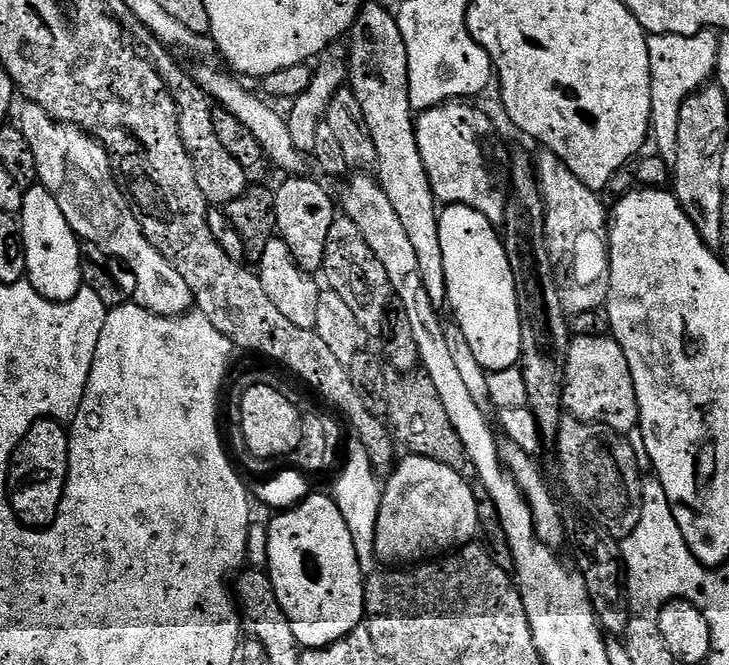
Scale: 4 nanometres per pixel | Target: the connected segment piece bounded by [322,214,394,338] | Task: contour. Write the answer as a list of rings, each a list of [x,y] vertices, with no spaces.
[[[337,215],[334,226],[330,226],[330,234],[326,237],[323,276],[325,280],[323,283],[334,294],[338,294],[342,302],[346,302],[354,318],[358,318],[358,326],[366,330],[369,338],[383,337],[384,315],[389,304],[394,300],[390,278],[386,278],[386,270],[382,262],[374,258],[374,250],[366,246],[366,238],[362,238],[362,230],[354,226],[349,216]]]

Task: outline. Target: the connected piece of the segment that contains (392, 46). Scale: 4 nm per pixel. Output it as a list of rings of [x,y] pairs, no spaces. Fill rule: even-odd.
[[[368,2],[352,26],[346,47],[350,87],[362,106],[362,114],[366,114],[370,138],[374,138],[374,172],[379,179],[380,189],[386,198],[390,198],[414,246],[418,270],[422,270],[422,283],[430,294],[430,302],[443,305],[447,301],[448,291],[446,270],[442,266],[442,246],[438,242],[438,201],[432,192],[426,166],[422,166],[422,154],[418,154],[416,121],[410,102],[406,42],[402,42],[402,30],[390,22],[390,12],[388,16],[382,5]]]

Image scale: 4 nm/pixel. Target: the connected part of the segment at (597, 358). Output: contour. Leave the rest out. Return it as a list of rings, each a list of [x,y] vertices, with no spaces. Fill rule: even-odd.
[[[611,335],[580,336],[571,341],[568,346],[568,355],[562,361],[564,374],[564,388],[562,391],[562,404],[569,417],[587,421],[590,424],[605,424],[613,432],[628,434],[640,422],[638,400],[634,394],[634,382],[630,378],[630,366],[626,362],[626,354],[622,346],[613,340]],[[592,364],[605,364],[600,372],[600,388],[604,391],[604,405],[601,408],[591,408],[588,403],[592,400],[592,376],[588,371]]]

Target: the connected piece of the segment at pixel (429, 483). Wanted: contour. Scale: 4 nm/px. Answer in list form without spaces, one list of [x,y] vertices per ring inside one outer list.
[[[411,454],[403,458],[405,460],[400,465],[397,463],[391,469],[392,477],[388,484],[386,480],[380,494],[374,537],[375,559],[385,560],[388,566],[416,566],[473,543],[477,539],[476,531],[480,528],[480,508],[476,505],[471,486],[464,481],[465,473],[450,466],[442,466],[442,462],[434,462],[430,458]]]

